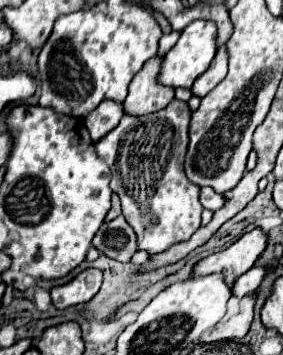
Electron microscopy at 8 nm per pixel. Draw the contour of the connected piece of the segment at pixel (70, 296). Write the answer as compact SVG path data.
M88 268L82 274L78 274L72 282L52 288L52 292L50 292L52 304L58 310L86 304L96 296L96 292L100 290L100 284L102 284L100 272L96 268Z

